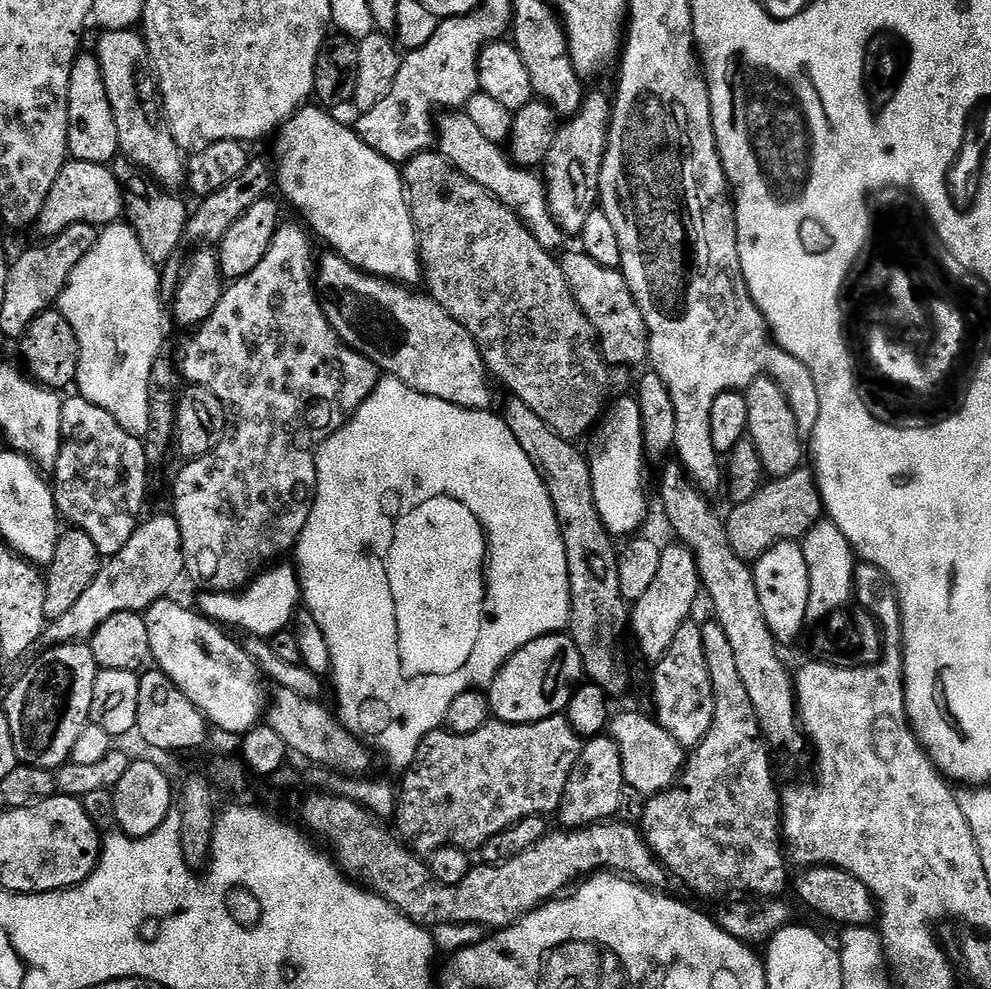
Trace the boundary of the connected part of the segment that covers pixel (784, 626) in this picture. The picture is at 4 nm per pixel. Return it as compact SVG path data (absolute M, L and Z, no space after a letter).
M784 540L774 545L755 560L752 573L758 586L758 599L762 602L766 626L770 626L777 645L794 643L808 620L806 602L810 602L810 578L803 547L795 540Z

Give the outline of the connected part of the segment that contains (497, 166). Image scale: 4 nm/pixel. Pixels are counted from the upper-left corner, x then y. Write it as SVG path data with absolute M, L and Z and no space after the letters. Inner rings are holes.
M448 110L444 116L435 121L434 140L438 151L448 163L466 178L478 182L478 186L485 188L489 194L496 196L521 222L534 234L534 238L547 252L555 253L556 248L563 249L566 243L564 231L554 222L548 209L548 190L539 175L527 168L519 168L512 163L512 157L501 145L490 142L478 125L474 123L464 110Z

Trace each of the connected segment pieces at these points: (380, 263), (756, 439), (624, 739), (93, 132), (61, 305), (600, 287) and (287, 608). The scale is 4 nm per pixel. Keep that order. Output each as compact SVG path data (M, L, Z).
M305 106L294 113L280 127L276 140L274 180L278 192L294 207L300 208L299 219L310 229L317 241L325 240L331 251L346 258L350 266L361 268L371 276L382 280L395 280L397 284L416 286L421 283L420 247L412 212L408 208L408 197L404 190L401 169L382 154L370 150L366 142L356 133L355 127L335 120L331 111L323 107Z
M760 376L746 389L744 397L746 411L750 413L747 439L754 442L765 473L777 480L797 472L806 460L806 440L798 430L798 418L794 418L794 410L790 410L790 402L786 402L786 394L782 394L778 382L769 376Z
M617 711L610 721L610 735L622 754L622 774L625 784L634 786L645 798L665 792L680 779L684 770L686 750L651 715L643 716L640 712Z
M95 55L76 57L70 74L68 91L68 154L71 159L95 164L111 165L120 152L118 126L114 126L114 114L110 110L110 98L106 98L106 82L102 82L102 66Z
M126 222L107 225L100 232L98 242L94 242L94 250L90 250L90 254L86 254L86 258L82 258L82 262L78 262L74 274L70 274L68 284L64 287L64 292L60 295L58 301L58 311L64 315L66 322L70 322L70 326L74 326L74 334L78 338L80 361L78 362L75 387L78 389L79 395L84 396L90 402L94 402L94 406L102 406L102 410L106 410L106 414L113 416L125 430L141 438L146 434L146 426L150 422L150 370L158 367L158 361L161 359L161 357L159 358L160 347L164 344L164 316L166 320L166 312L165 309L163 312L160 307L162 307L160 272L157 265L152 264L150 258L146 258L134 230Z
M582 250L565 251L559 257L562 274L566 274L566 282L582 310L582 314L591 322L598 333L600 350L604 353L609 365L640 364L649 359L650 338L646 318L642 318L642 310L638 310L638 302L626 282L623 271L615 268L603 268L594 262Z
M291 563L279 564L272 566L277 568L269 567L261 571L243 590L205 591L203 593L205 596L201 598L198 605L199 611L221 626L227 626L229 629L241 628L242 631L249 632L247 635L252 638L270 638L274 634L285 631L293 623L302 604L300 573Z

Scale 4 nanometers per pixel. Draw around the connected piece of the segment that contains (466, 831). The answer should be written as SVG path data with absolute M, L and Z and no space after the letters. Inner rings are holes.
M567 715L551 716L533 724L504 724L493 719L474 734L458 734L437 730L426 734L414 754L412 764L403 769L404 781L398 784L394 809L395 831L413 852L431 854L452 844L465 850L479 850L487 840L502 830L531 816L547 817L562 802L570 770L578 762L581 737L570 726Z

